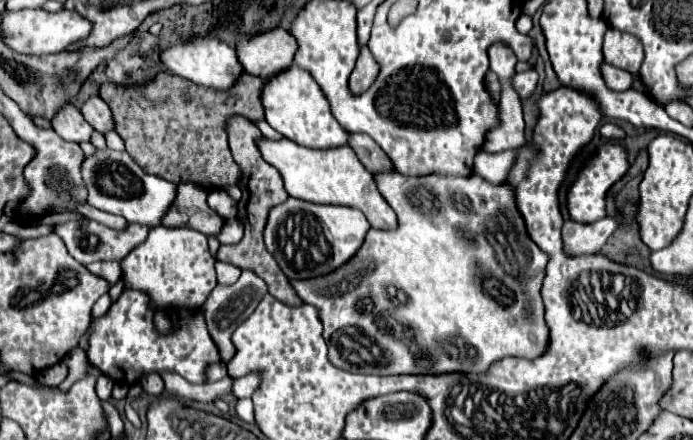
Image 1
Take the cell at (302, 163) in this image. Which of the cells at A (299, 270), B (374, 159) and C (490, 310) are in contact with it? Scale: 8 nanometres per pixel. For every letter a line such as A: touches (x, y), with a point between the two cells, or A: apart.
A: touches (334, 204)
B: touches (359, 160)
C: touches (387, 203)

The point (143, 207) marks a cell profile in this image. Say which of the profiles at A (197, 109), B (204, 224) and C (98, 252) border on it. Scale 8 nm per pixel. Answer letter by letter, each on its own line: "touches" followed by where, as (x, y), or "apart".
A: touches (145, 170)
B: touches (170, 204)
C: touches (140, 223)

